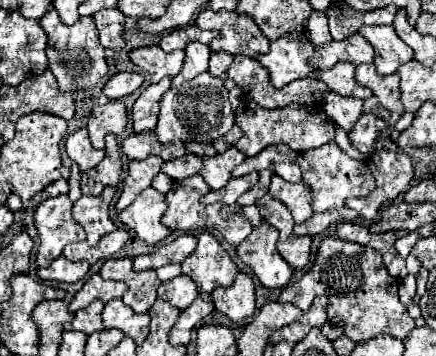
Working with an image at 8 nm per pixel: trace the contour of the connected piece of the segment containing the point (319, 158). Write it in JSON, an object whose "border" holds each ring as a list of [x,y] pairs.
{"border":[[[328,142],[320,148],[302,152],[298,156],[298,164],[302,168],[302,182],[312,192],[312,210],[314,212],[340,208],[340,206],[344,206],[346,198],[350,198],[350,196],[364,198],[376,188],[376,182],[370,172],[370,164],[366,160],[350,158],[346,152],[342,152],[338,148],[336,142]]]}

